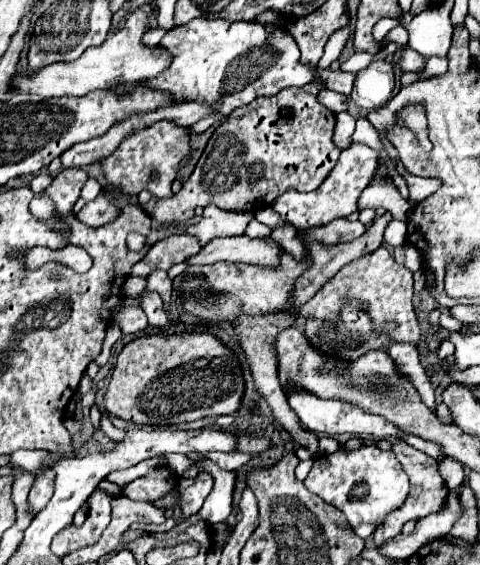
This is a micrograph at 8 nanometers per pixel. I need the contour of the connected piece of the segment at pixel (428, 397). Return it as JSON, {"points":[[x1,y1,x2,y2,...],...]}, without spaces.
{"points":[[391,343,389,347,389,357,393,359,393,363,397,363,397,369,413,383,413,387,417,389,422,402,436,414,436,402,434,388,427,381,427,373,425,367,419,361,419,353,413,345,405,345,405,343]]}

